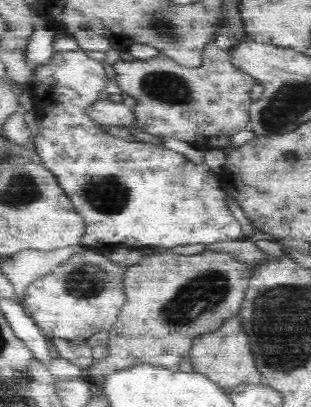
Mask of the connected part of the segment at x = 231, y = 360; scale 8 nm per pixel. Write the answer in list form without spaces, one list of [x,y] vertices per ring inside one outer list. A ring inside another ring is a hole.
[[[239,314],[225,317],[221,325],[192,338],[190,349],[190,363],[193,372],[204,374],[209,380],[217,382],[221,387],[229,388],[237,383],[257,383],[261,379],[261,373],[257,373],[253,351],[251,351],[251,340],[249,334],[243,331],[244,324]]]

